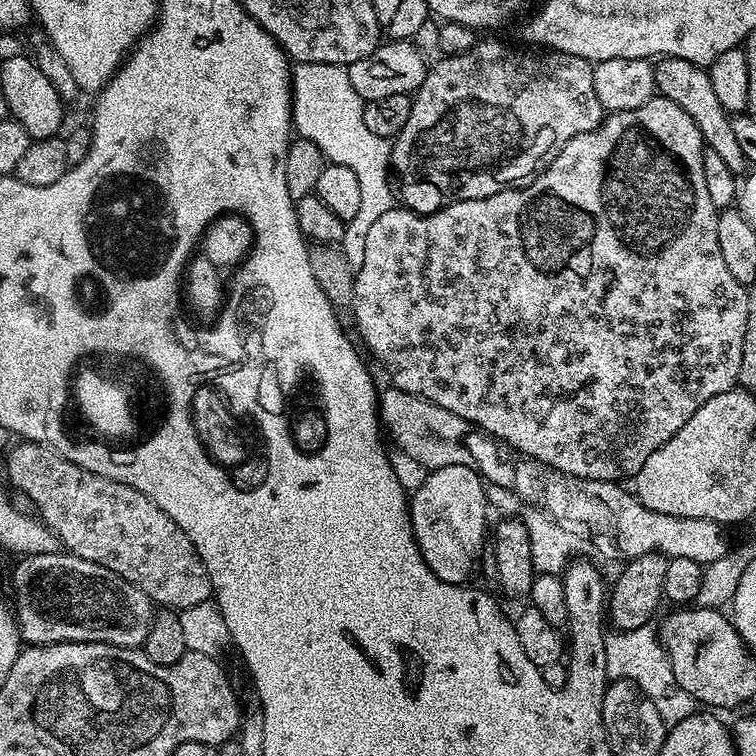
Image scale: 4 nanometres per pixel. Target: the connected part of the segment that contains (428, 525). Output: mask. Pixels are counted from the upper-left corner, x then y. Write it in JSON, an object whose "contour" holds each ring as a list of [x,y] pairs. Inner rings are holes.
{"contour":[[[451,464],[431,469],[426,482],[422,482],[422,486],[418,486],[418,490],[411,493],[410,511],[416,545],[420,547],[426,566],[442,582],[468,584],[480,564],[479,556],[486,552],[484,531],[488,528],[488,512],[490,513],[486,484],[479,471],[472,464]]]}

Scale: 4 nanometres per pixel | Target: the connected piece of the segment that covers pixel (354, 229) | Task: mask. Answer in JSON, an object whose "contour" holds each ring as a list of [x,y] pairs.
{"contour":[[[296,64],[291,69],[292,127],[301,140],[314,142],[322,150],[325,161],[350,166],[358,174],[362,186],[362,206],[358,214],[347,221],[342,241],[345,258],[358,266],[364,257],[366,230],[394,206],[394,184],[390,179],[392,145],[387,140],[370,134],[364,121],[365,101],[350,86],[350,74],[343,64]]]}

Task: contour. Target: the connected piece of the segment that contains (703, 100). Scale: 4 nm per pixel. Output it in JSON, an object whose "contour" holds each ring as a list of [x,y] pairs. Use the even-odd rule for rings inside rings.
{"contour":[[[666,56],[655,61],[652,73],[656,92],[674,102],[674,106],[682,106],[682,110],[694,118],[694,126],[698,126],[707,151],[721,156],[722,162],[726,162],[732,172],[743,173],[749,167],[748,160],[742,154],[742,146],[738,146],[738,138],[734,138],[732,116],[714,94],[714,85],[710,83],[707,67]]]}

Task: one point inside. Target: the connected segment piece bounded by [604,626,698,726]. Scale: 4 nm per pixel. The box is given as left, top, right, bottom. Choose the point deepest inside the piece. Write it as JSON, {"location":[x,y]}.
{"location":[638,656]}

